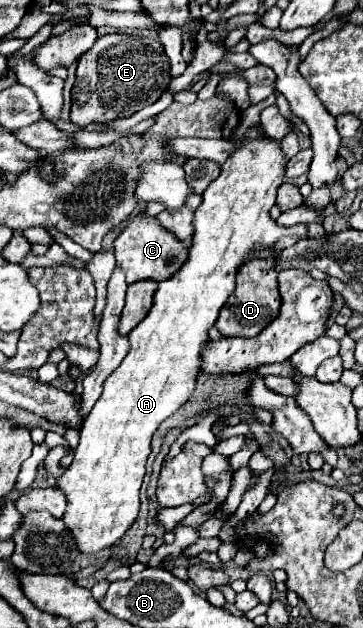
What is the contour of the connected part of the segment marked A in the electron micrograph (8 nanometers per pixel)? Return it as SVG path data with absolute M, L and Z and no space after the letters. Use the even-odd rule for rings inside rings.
M266 133L256 139L246 139L234 149L234 153L222 165L220 177L212 181L204 191L204 201L194 213L194 243L190 247L190 257L186 265L174 277L158 285L150 313L130 331L128 355L118 365L118 369L114 369L104 381L104 391L80 429L80 445L74 451L72 465L60 477L56 477L56 487L62 489L68 499L68 507L62 519L66 521L66 527L70 529L72 537L78 541L78 549L82 553L98 553L102 549L108 549L134 523L140 511L138 493L146 475L146 459L150 455L152 435L156 433L158 425L166 417L170 417L180 405L184 405L190 393L194 391L196 377L200 375L198 361L202 345L206 345L208 329L214 327L222 305L234 293L234 279L244 257L252 251L266 249L278 237L306 237L305 223L278 227L276 221L270 219L270 207L276 203L276 191L284 183L286 163L288 159L282 153L280 141L268 137Z

